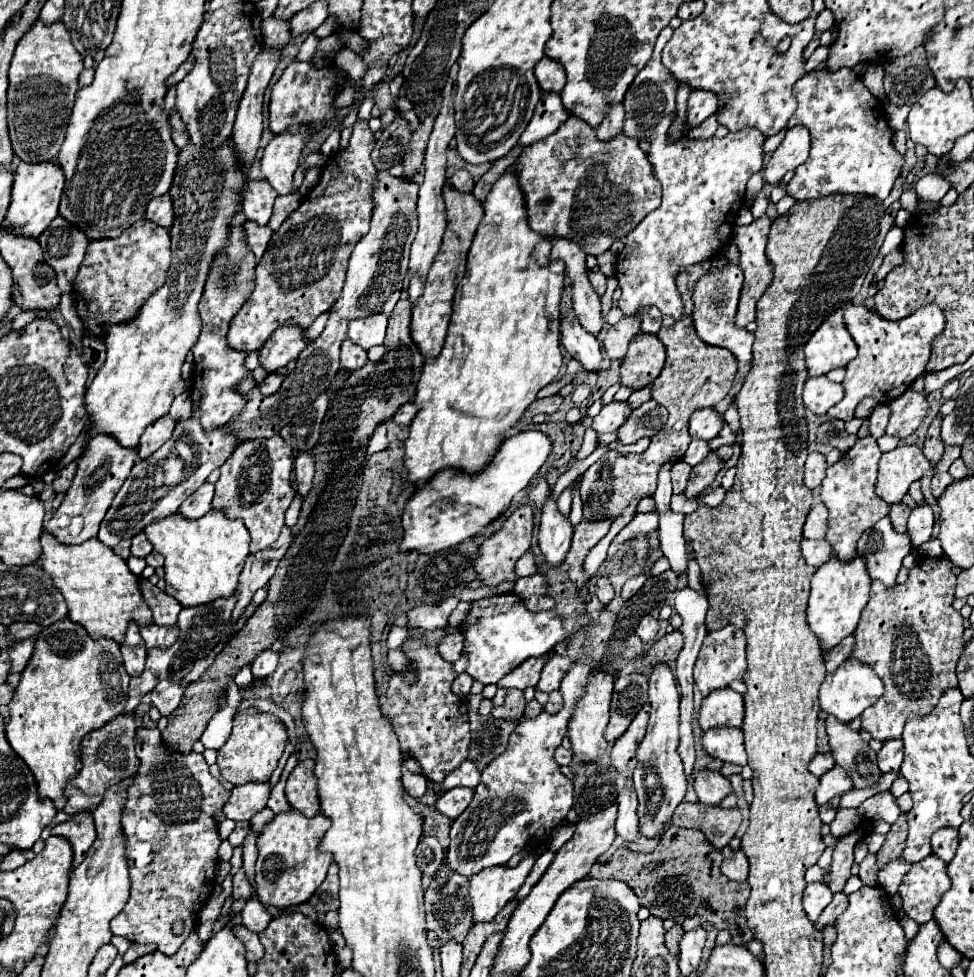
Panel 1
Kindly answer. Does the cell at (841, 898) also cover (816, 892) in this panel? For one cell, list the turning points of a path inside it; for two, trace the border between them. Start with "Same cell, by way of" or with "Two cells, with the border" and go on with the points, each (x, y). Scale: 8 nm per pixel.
Two cells, with the border (817, 925), (821, 913), (823, 913), (823, 911), (827, 908), (827, 905), (831, 903), (834, 894)

